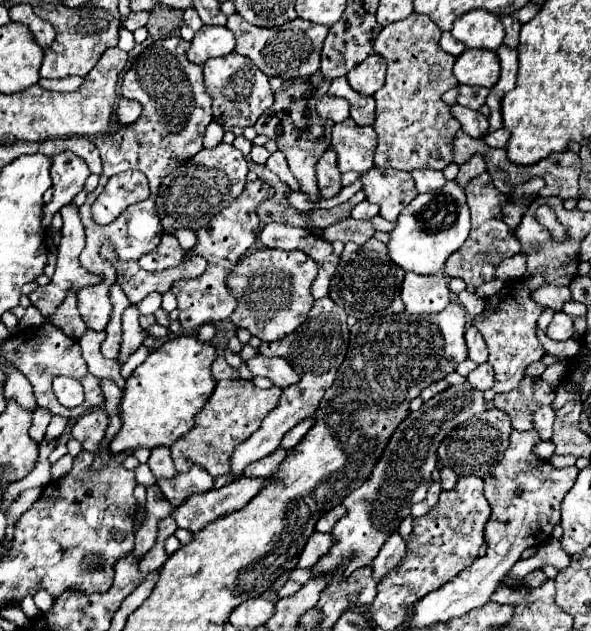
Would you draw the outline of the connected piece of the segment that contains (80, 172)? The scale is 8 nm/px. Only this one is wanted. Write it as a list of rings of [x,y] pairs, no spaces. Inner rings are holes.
[[[60,151],[58,155],[52,155],[50,159],[52,159],[50,175],[52,175],[54,197],[44,207],[44,227],[50,227],[54,213],[74,199],[74,195],[84,187],[84,181],[90,175],[88,165],[80,157],[76,157],[72,151]]]

